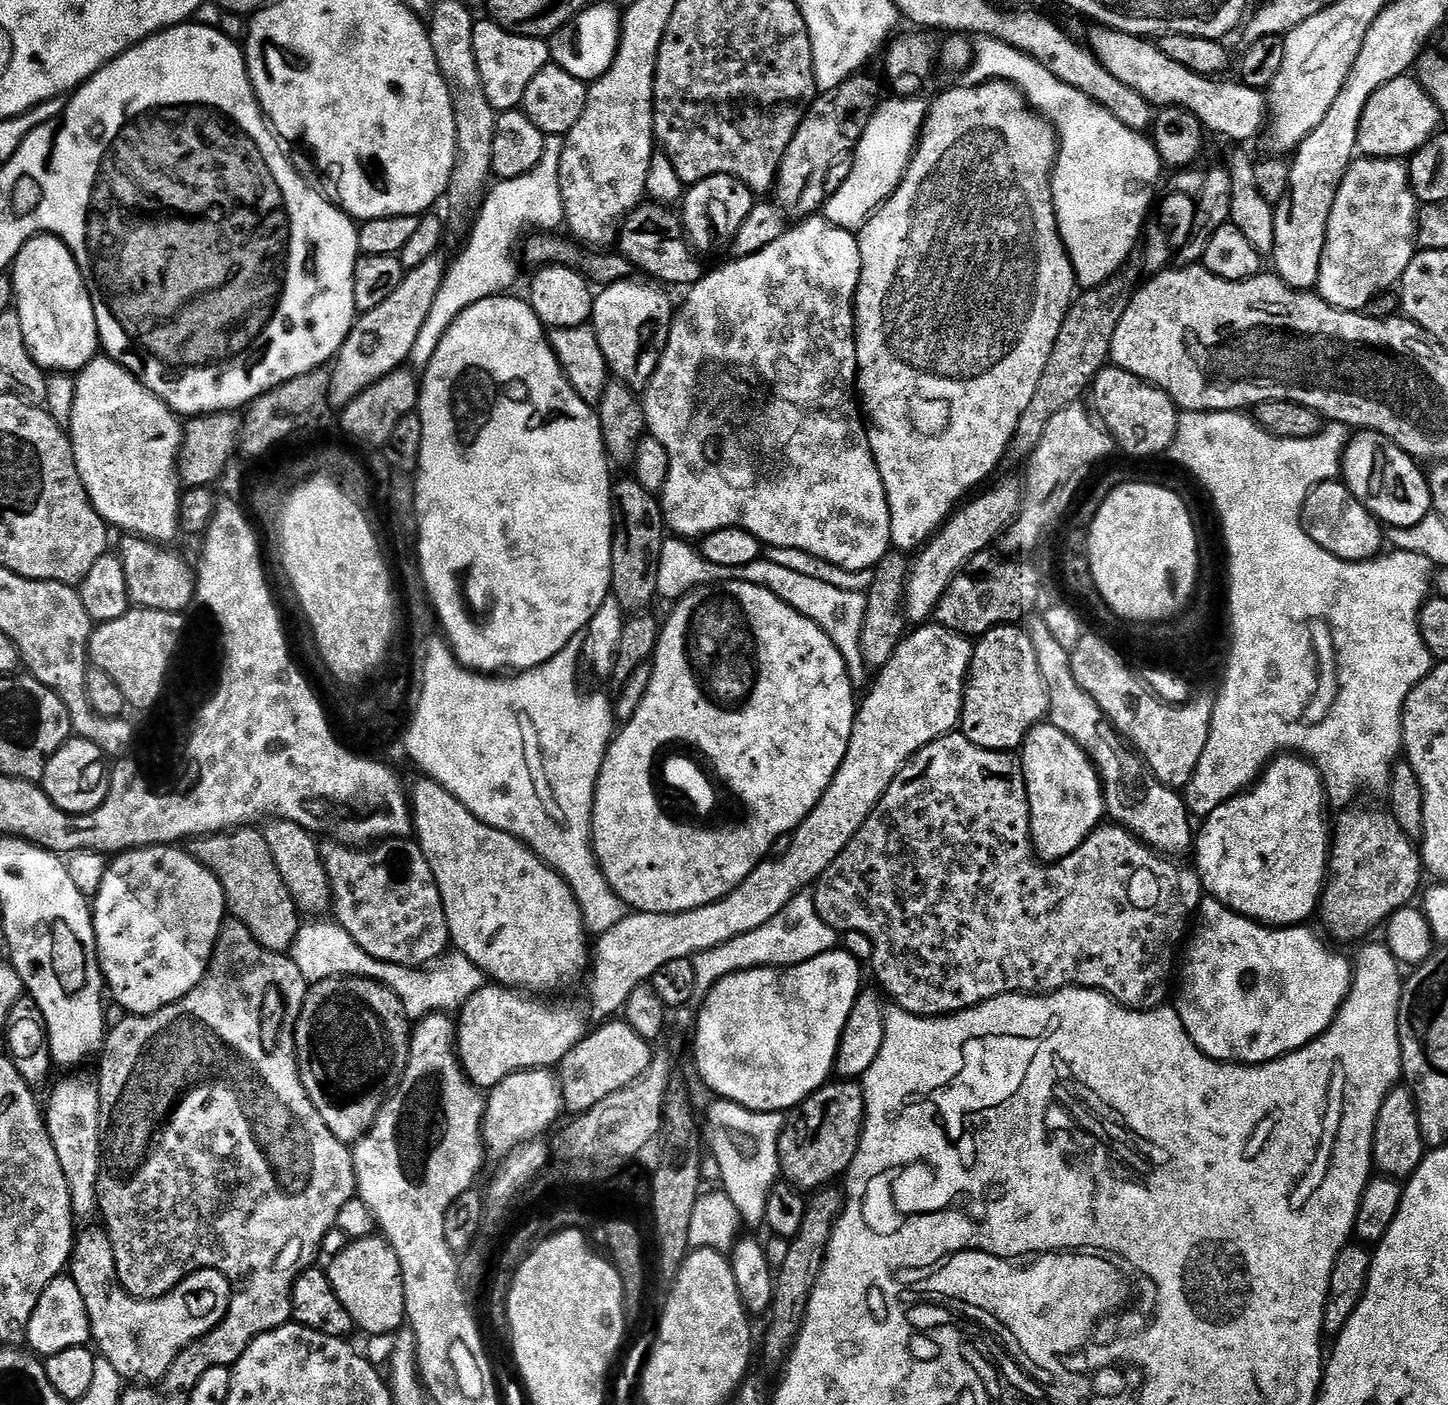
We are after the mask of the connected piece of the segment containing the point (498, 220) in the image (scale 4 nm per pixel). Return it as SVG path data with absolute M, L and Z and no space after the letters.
M548 136L539 149L538 159L531 167L518 176L501 179L501 184L491 185L482 210L476 214L476 223L472 225L472 231L463 245L464 253L453 264L451 261L447 265L444 281L434 298L434 306L430 306L430 314L426 314L422 330L418 330L418 339L414 341L410 357L413 369L427 368L430 358L434 358L434 350L438 350L438 342L442 342L445 330L460 313L474 306L474 302L482 302L491 296L515 289L512 288L516 284L512 247L526 228L556 230L556 227L564 224L564 203L560 193L560 159L563 149L564 141L561 137Z

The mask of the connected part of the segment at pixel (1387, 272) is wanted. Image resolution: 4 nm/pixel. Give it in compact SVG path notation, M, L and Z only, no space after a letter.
M1356 158L1353 159L1352 165L1348 167L1348 173L1344 176L1344 181L1340 183L1338 194L1334 198L1334 206L1330 214L1328 223L1328 233L1324 243L1324 253L1320 262L1320 273L1316 282L1318 294L1322 297L1331 308L1339 308L1341 312L1358 312L1368 307L1375 301L1376 297L1395 289L1399 285L1400 279L1404 276L1406 266L1410 266L1412 257L1416 255L1418 248L1414 243L1414 225L1418 220L1418 201L1415 192L1412 190L1410 183L1410 172L1407 167L1404 168L1399 159L1389 158L1386 160L1377 160L1375 158Z

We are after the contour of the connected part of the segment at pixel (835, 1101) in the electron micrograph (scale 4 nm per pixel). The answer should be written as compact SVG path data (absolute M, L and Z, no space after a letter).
M829 1082L797 1104L787 1117L787 1124L781 1131L779 1153L780 1170L783 1179L797 1189L819 1190L831 1185L835 1176L843 1177L852 1165L857 1150L860 1148L860 1134L864 1130L864 1090L856 1082Z

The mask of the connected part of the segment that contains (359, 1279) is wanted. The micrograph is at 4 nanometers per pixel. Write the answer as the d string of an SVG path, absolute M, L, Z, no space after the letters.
M373 1234L354 1240L326 1264L326 1275L332 1283L338 1302L342 1302L344 1315L366 1332L369 1337L395 1333L399 1324L405 1323L404 1283L398 1254L392 1243L383 1235Z

